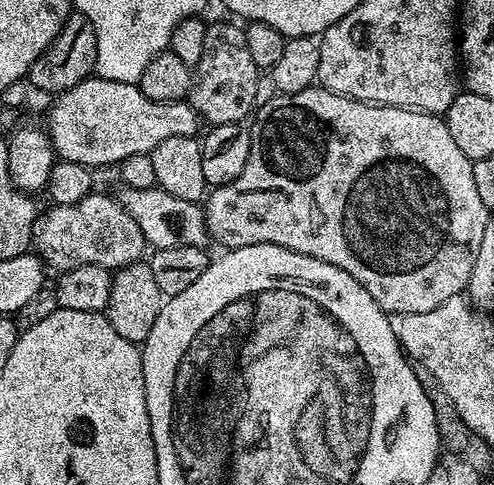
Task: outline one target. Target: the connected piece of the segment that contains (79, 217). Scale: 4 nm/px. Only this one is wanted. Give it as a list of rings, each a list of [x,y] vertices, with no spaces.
[[[90,194],[87,198],[74,204],[53,204],[46,212],[44,209],[33,221],[32,247],[35,249],[36,255],[40,256],[50,269],[53,267],[61,272],[66,272],[75,266],[94,264],[116,270],[124,268],[126,264],[136,264],[146,255],[147,245],[143,238],[143,230],[139,230],[139,226],[135,226],[135,218],[131,218],[131,214],[127,214],[127,210],[114,197],[112,200],[109,196],[97,195]]]

